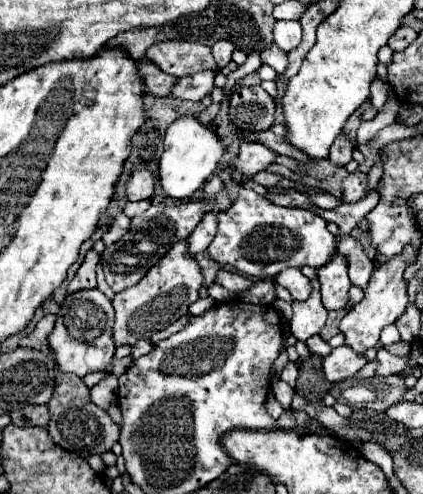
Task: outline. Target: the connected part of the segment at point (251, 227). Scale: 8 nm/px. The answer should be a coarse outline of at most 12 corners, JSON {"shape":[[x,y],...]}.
{"shape":[[242,187],[206,253],[242,275],[322,267],[316,213]]}

